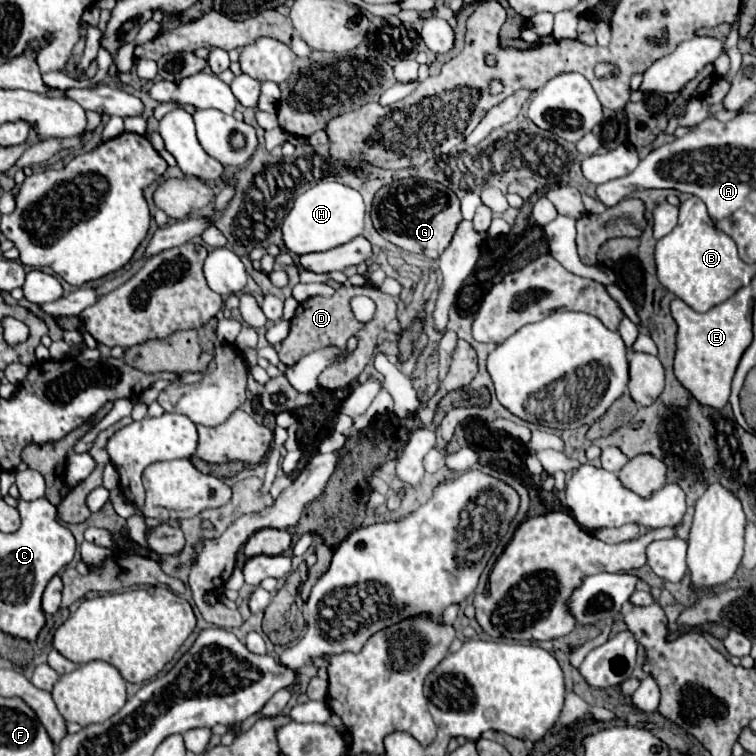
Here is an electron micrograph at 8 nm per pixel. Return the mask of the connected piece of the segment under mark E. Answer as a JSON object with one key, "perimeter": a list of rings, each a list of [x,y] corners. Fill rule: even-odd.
{"perimeter":[[[741,288],[735,296],[715,306],[713,310],[699,314],[689,308],[683,300],[675,298],[671,302],[671,314],[679,326],[677,330],[677,350],[673,358],[675,378],[685,390],[701,404],[721,410],[729,402],[731,380],[737,364],[751,344],[751,310],[753,310],[753,288]]]}

